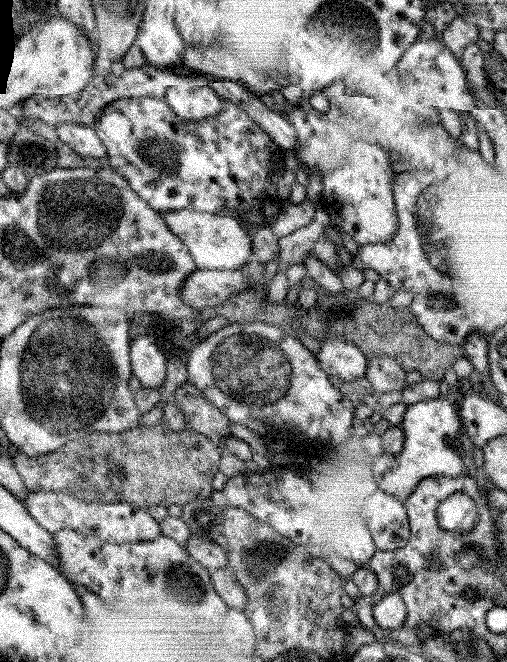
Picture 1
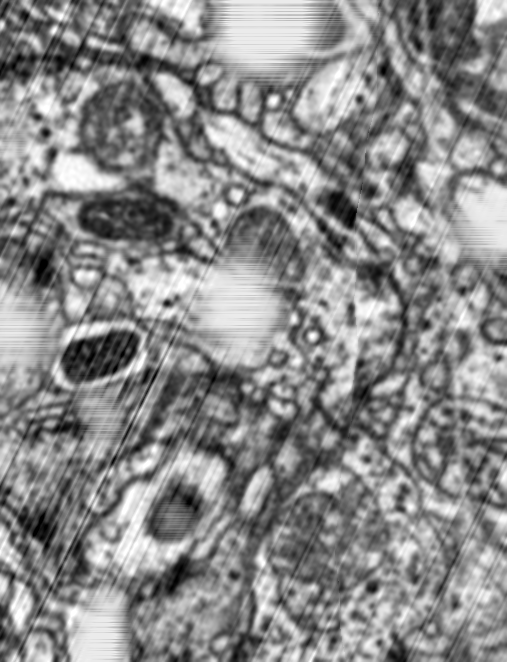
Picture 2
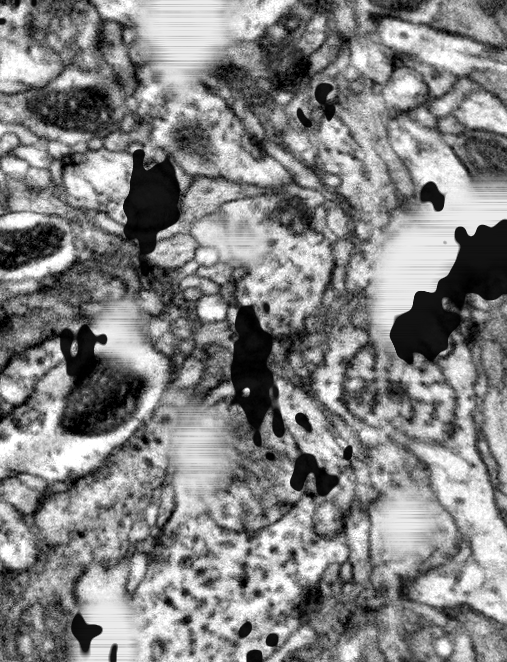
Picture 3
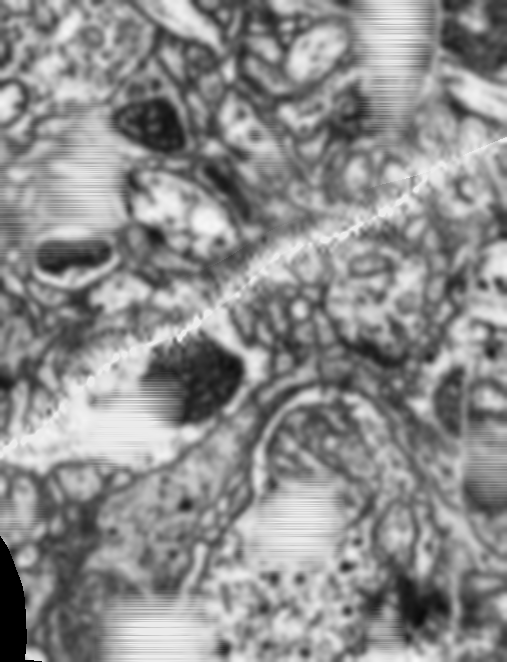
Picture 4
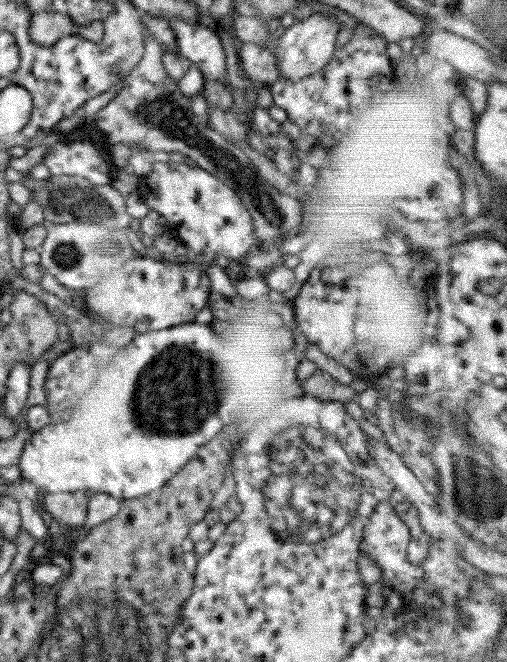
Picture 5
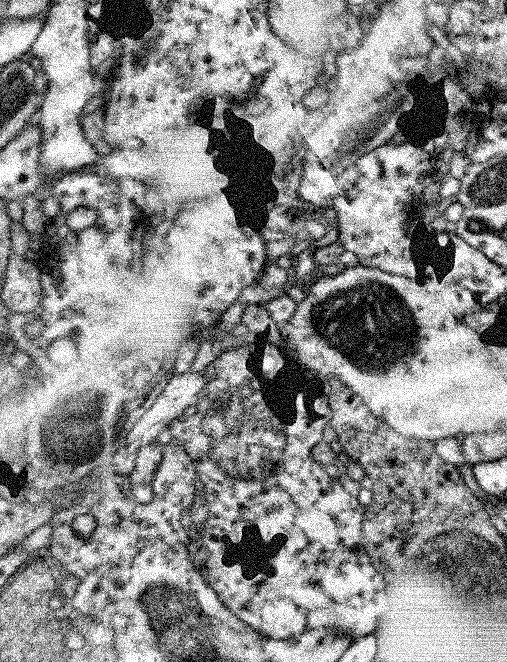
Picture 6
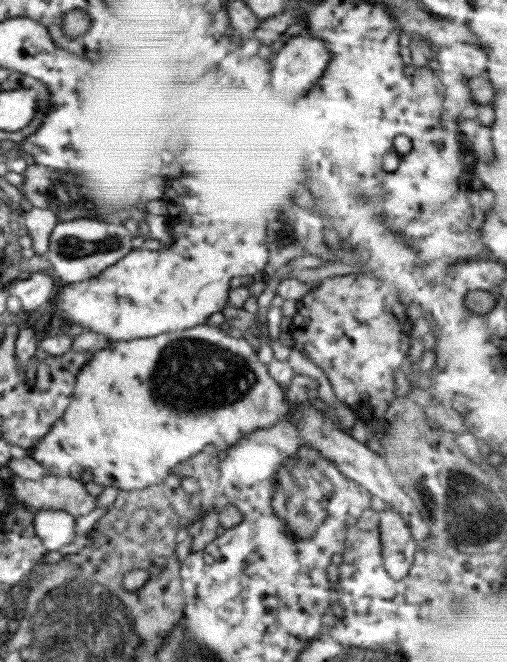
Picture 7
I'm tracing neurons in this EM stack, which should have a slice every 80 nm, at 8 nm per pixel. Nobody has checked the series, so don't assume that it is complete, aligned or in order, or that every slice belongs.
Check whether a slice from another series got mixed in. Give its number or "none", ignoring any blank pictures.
1

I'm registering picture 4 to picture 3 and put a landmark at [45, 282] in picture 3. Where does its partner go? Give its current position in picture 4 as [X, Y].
[92, 294]

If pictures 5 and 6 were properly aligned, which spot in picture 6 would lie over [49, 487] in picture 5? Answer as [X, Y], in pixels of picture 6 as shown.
[506, 431]

